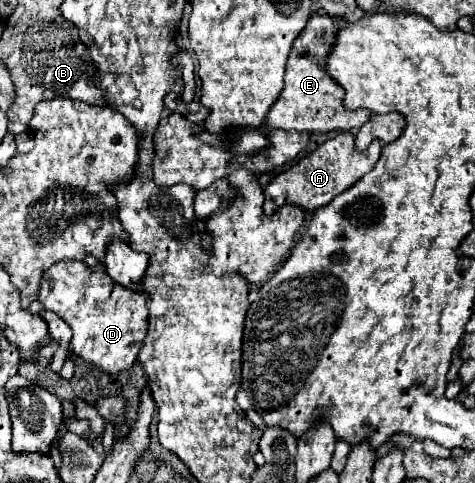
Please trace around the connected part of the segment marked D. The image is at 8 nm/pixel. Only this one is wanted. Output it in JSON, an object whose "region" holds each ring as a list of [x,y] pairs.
{"region":[[[58,262],[44,272],[38,300],[72,328],[70,352],[114,376],[134,364],[146,338],[146,296],[140,290],[130,290],[112,282],[102,268],[96,274],[98,276],[94,276],[84,262]]]}

